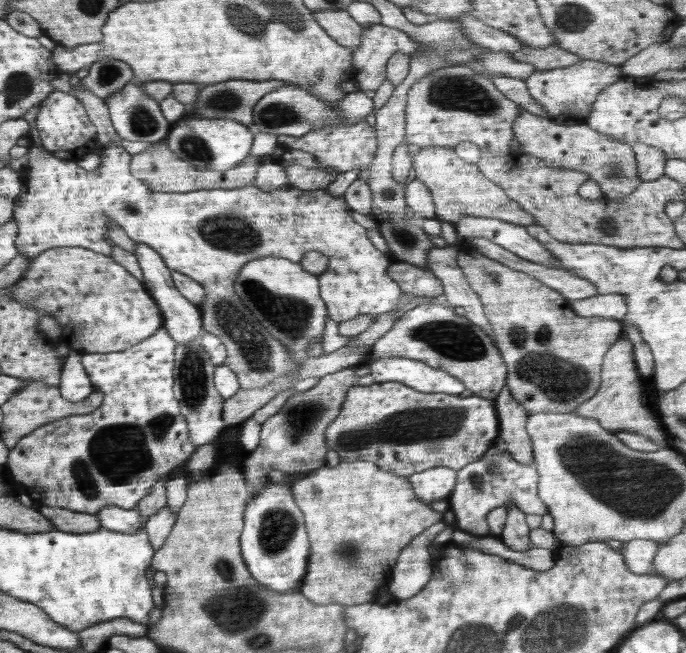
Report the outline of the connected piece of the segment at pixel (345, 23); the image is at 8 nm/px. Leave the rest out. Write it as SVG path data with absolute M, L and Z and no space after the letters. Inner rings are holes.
M347 10L313 12L313 18L335 42L353 51L359 46L361 26Z

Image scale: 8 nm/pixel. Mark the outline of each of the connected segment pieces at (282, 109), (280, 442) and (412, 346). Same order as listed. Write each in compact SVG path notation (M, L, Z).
M284 86L264 95L254 106L253 122L250 127L258 133L285 134L288 136L304 136L314 130L322 130L324 126L354 126L356 122L365 120L373 112L374 102L371 96L362 91L348 93L336 103L322 101L308 90L299 86Z
M345 368L322 376L320 382L306 392L294 394L286 400L282 410L261 425L258 448L247 452L242 462L242 475L251 496L259 494L269 480L271 470L298 475L298 478L318 468L326 467L327 450L326 429L334 422L346 399L346 391L357 384L355 368Z
M424 303L405 312L384 336L376 340L370 355L374 359L396 355L448 371L448 374L460 379L474 395L492 402L500 390L507 386L508 367L492 337L480 325L468 320L468 317L456 315L451 306Z

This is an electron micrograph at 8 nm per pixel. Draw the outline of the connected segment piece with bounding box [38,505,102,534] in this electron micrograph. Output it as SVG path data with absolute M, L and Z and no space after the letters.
M39 506L38 511L45 518L50 519L57 527L57 530L66 533L83 534L86 532L95 532L102 528L102 524L97 516L71 512L67 509L57 507Z

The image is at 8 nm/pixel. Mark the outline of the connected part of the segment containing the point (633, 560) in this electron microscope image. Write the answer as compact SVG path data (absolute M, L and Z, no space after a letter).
M633 539L622 542L625 564L634 574L648 573L655 566L655 557L661 543L650 539Z

